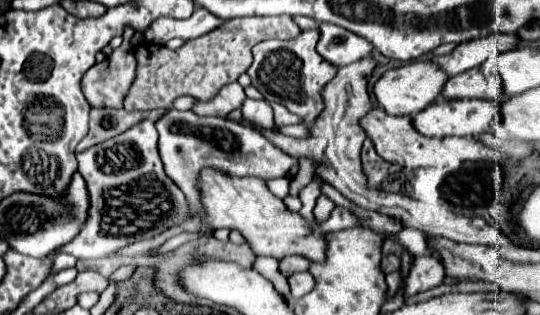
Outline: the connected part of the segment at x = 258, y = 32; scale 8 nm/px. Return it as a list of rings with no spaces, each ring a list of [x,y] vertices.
[[[251,16],[227,20],[221,28],[203,34],[199,38],[187,40],[181,48],[169,50],[159,44],[141,44],[135,48],[135,82],[125,96],[125,110],[153,110],[169,108],[177,96],[193,96],[197,100],[213,100],[215,94],[225,86],[235,82],[243,72],[249,70],[253,56],[251,48],[269,38],[295,38],[299,34],[297,24],[291,16]]]

